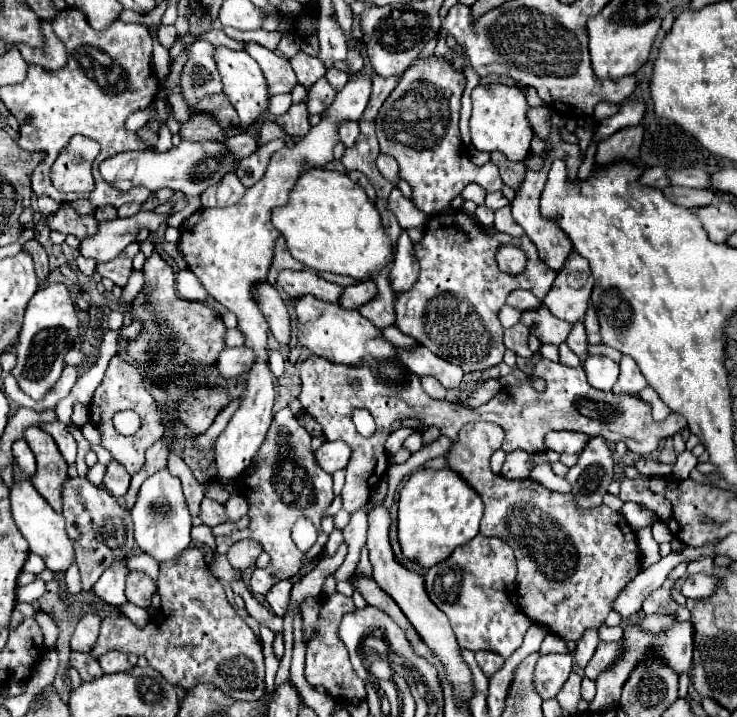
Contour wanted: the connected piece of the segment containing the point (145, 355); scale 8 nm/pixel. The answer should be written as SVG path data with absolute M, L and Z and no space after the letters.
M156 249L146 259L142 269L144 269L144 277L146 277L144 295L140 295L132 303L134 305L132 317L144 321L144 331L138 335L138 339L130 341L126 351L132 359L136 359L146 369L146 375L148 375L146 383L150 387L150 393L154 395L158 405L164 405L166 395L162 391L158 391L150 381L160 379L170 373L184 373L184 371L188 373L188 367L194 367L194 365L210 367L218 359L220 351L226 347L226 343L224 343L226 327L214 309L210 309L198 301L182 299L176 293L176 289L174 289L176 275L174 275L170 263Z

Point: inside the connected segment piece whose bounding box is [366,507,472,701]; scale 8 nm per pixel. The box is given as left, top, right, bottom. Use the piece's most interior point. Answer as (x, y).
(406, 587)

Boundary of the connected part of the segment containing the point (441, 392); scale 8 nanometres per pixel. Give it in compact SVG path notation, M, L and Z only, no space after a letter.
M426 375L426 377L422 377L420 381L422 381L422 389L424 389L430 397L434 397L434 399L444 399L446 389L440 385L438 379L432 379L430 375Z

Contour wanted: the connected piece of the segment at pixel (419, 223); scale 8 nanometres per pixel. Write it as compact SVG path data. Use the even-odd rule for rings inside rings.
M392 189L390 197L388 197L388 209L396 215L398 223L402 229L410 229L410 227L418 227L424 229L428 215L418 211L416 205L412 203L412 199L406 199L400 189Z

